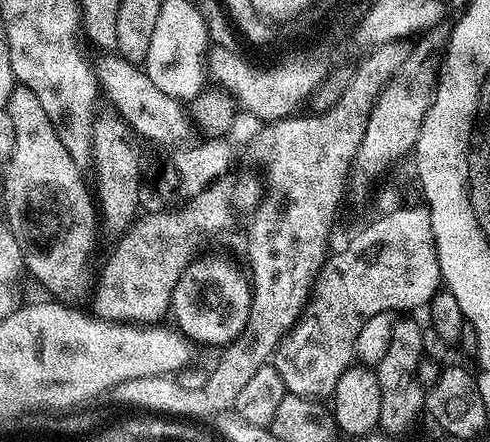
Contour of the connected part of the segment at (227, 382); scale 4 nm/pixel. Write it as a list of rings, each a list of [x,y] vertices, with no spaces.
[[[336,220],[298,222],[274,226],[270,232],[246,232],[250,260],[251,300],[249,320],[243,337],[225,347],[215,368],[209,371],[206,386],[201,391],[182,388],[175,377],[158,375],[138,377],[114,387],[110,396],[124,398],[124,408],[142,408],[150,414],[187,418],[211,419],[217,414],[233,409],[235,400],[249,377],[272,357],[287,333],[298,321],[307,298],[313,289],[314,279],[325,262],[330,248],[328,240]]]

